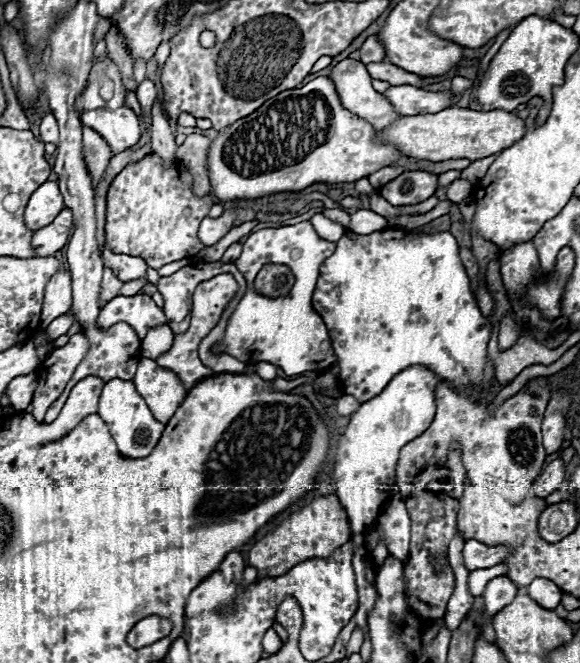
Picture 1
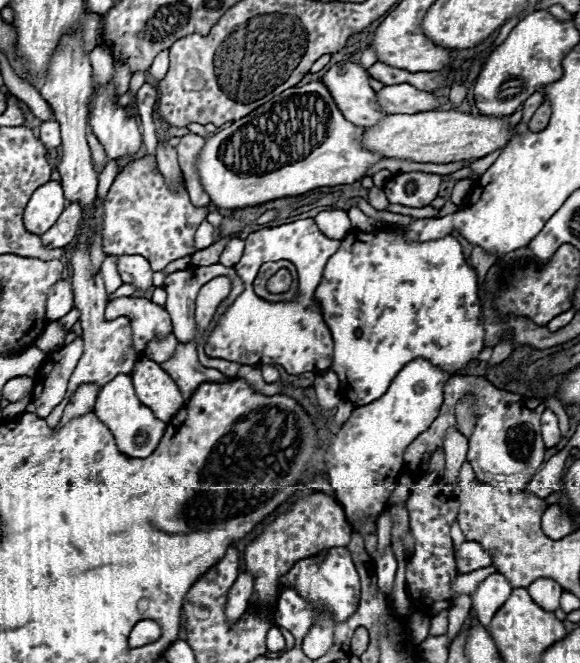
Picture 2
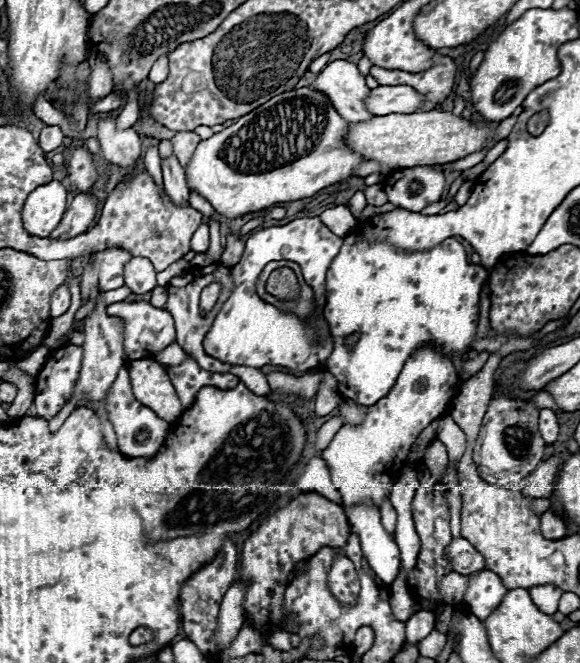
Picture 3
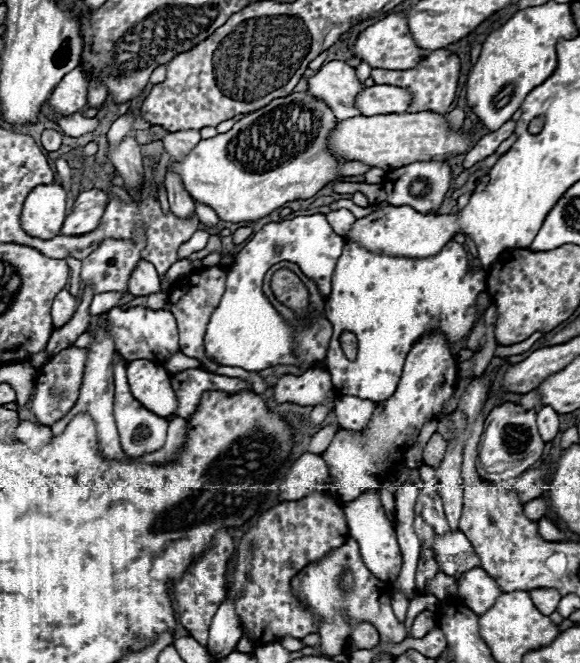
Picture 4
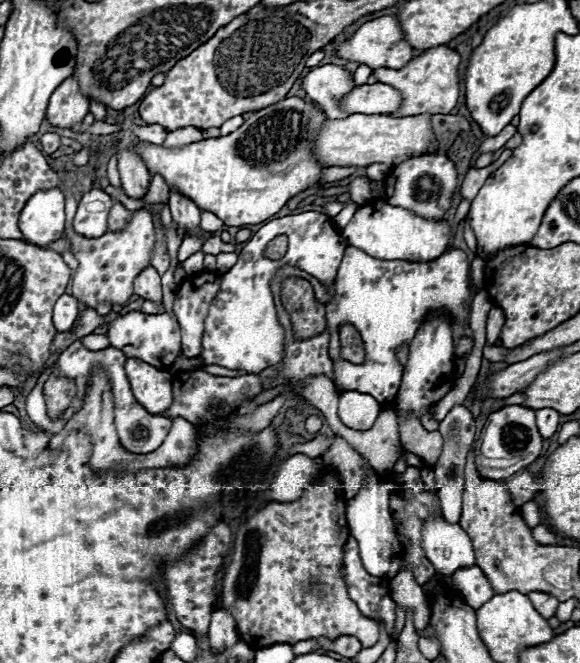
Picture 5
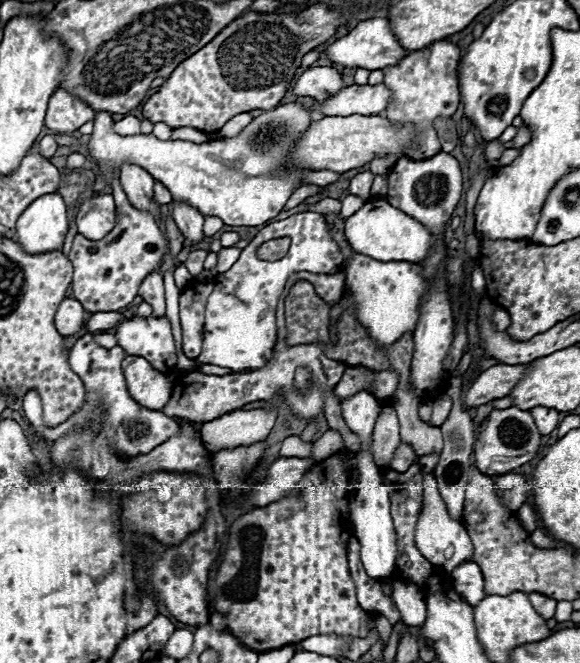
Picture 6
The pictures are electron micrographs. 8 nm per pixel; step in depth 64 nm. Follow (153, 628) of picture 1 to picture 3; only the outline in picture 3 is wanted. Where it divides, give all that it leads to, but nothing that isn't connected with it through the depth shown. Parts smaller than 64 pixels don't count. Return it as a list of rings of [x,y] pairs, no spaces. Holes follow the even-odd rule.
[[[138,626],[138,628],[130,634],[130,644],[132,644],[132,646],[140,646],[140,644],[150,642],[152,638],[154,638],[154,632],[152,632],[150,628],[146,628],[146,626]]]

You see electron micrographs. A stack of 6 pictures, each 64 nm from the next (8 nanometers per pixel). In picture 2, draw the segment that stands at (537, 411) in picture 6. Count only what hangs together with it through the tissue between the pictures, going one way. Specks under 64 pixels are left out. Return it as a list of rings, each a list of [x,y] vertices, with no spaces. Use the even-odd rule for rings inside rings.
[[[546,408],[542,414],[542,436],[544,436],[546,448],[554,448],[562,438],[558,428],[558,416],[550,408]]]

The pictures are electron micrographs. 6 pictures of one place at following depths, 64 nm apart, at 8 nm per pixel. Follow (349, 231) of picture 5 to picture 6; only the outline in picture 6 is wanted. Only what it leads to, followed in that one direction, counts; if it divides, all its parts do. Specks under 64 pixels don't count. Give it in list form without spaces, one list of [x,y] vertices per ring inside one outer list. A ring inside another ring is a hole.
[[[372,200],[370,204],[366,202],[354,216],[350,216],[350,220],[346,220],[344,236],[354,252],[362,252],[382,262],[404,260],[420,264],[436,246],[436,236],[430,234],[424,224],[420,224],[400,208],[390,206],[386,200]]]

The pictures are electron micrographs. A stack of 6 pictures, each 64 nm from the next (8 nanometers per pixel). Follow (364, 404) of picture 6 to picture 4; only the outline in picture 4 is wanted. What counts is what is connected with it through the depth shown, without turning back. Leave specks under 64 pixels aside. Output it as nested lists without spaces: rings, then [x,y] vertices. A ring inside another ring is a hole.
[[[340,396],[334,412],[340,428],[358,430],[370,422],[374,404],[370,404],[370,400],[358,400],[358,396]]]

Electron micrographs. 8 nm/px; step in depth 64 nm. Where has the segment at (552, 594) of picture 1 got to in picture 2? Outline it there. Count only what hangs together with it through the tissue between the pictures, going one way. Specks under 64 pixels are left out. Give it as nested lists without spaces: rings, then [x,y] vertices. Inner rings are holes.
[[[538,578],[528,586],[528,592],[532,596],[532,600],[546,608],[546,612],[554,612],[560,604],[560,596],[562,596],[562,588],[554,582],[554,580],[546,580],[546,578]]]

